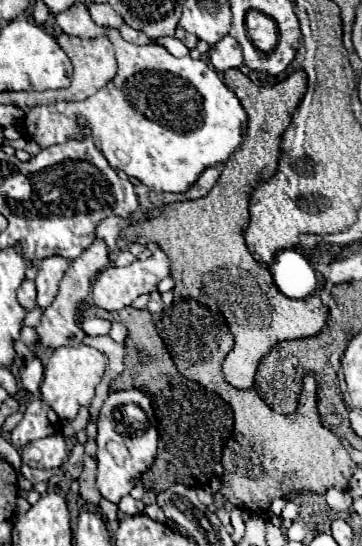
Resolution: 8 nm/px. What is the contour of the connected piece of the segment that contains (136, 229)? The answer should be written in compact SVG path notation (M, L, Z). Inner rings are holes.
M228 69L224 73L224 83L236 93L248 113L248 133L240 149L224 163L218 183L202 199L170 203L158 217L128 225L122 237L128 239L128 243L154 241L168 255L174 293L178 297L196 297L196 301L216 305L216 311L226 317L236 339L234 349L224 361L224 377L236 389L250 389L260 359L276 343L320 333L328 313L316 295L306 299L284 297L276 289L270 271L258 265L244 241L244 227L250 219L248 199L262 181L272 179L276 173L282 133L290 125L292 113L306 93L306 73L298 69L288 79L272 87L262 87L252 83L240 69Z

